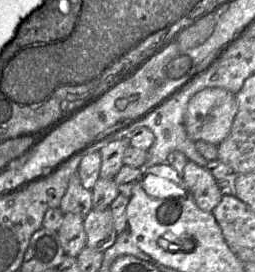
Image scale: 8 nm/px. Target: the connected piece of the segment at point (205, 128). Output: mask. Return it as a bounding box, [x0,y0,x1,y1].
[184,87,236,145]

